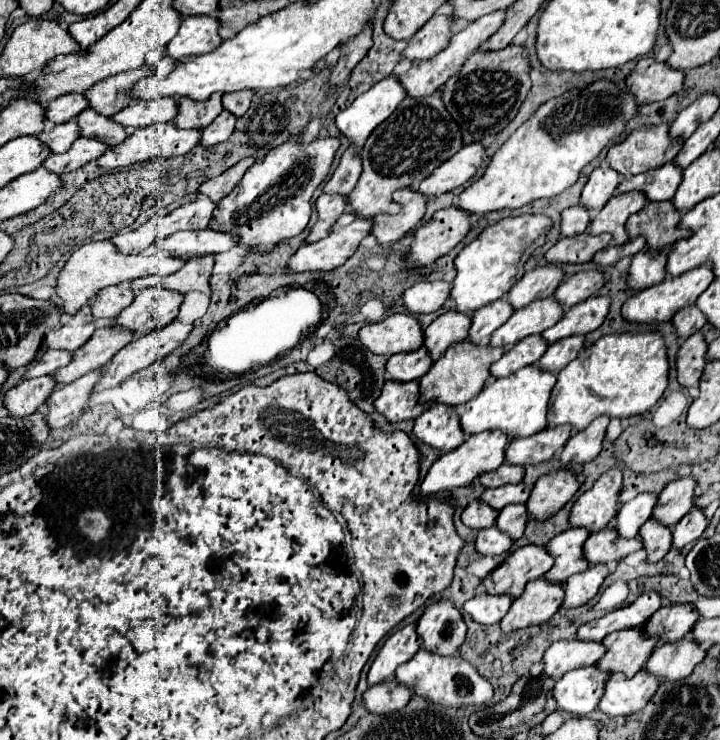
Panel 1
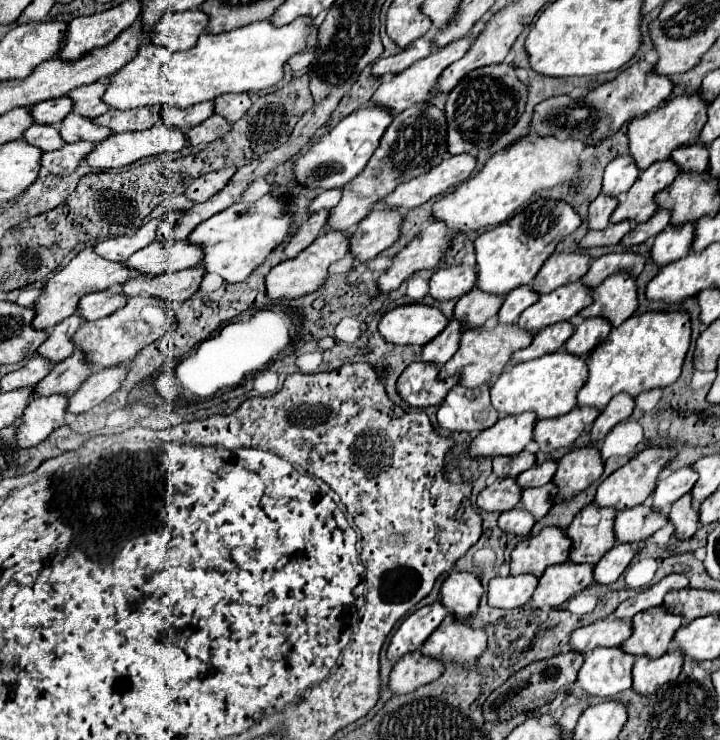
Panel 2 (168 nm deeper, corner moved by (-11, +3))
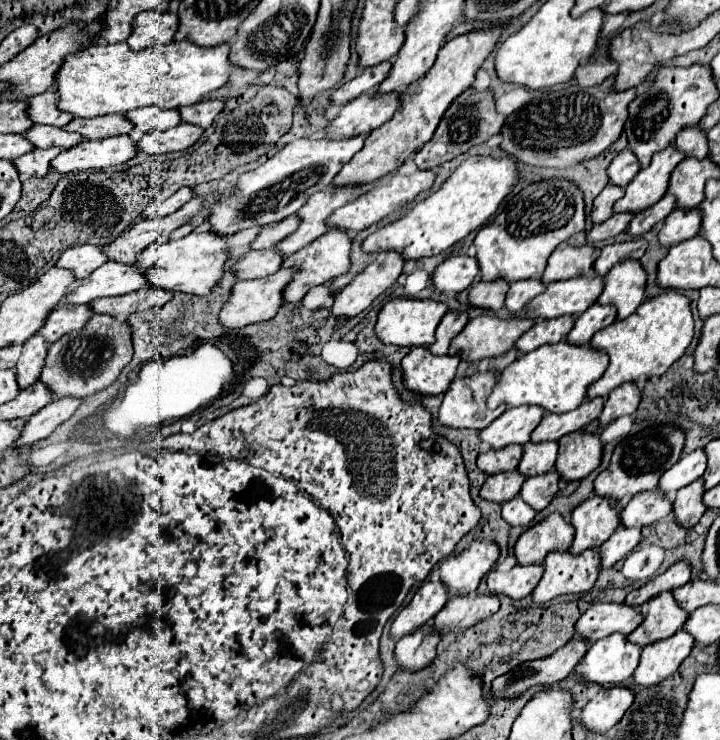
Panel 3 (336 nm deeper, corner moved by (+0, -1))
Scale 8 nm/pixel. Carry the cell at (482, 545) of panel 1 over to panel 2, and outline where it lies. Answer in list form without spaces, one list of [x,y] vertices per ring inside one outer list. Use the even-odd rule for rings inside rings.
[[[513,508],[509,512],[503,512],[499,516],[499,528],[505,532],[505,534],[515,534],[515,536],[527,536],[533,528],[535,520],[529,512],[525,512],[523,508]]]

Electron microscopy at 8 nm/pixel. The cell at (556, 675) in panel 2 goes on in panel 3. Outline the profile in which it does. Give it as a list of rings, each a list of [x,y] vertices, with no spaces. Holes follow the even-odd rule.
[[[570,640],[564,648],[558,648],[552,656],[544,660],[534,660],[528,664],[520,664],[512,672],[496,678],[492,682],[492,696],[494,698],[514,698],[526,692],[530,686],[552,686],[560,680],[564,680],[574,666],[582,660],[584,652],[588,650],[586,640]]]

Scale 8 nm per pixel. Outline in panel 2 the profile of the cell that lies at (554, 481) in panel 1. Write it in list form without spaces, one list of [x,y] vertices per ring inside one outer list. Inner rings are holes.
[[[575,448],[567,452],[559,462],[557,462],[557,472],[553,476],[553,484],[557,488],[555,500],[571,500],[575,494],[583,492],[587,486],[591,486],[603,472],[603,462],[599,456],[597,448]]]

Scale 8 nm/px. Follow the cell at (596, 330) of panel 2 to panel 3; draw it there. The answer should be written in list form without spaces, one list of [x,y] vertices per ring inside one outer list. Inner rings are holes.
[[[594,302],[584,314],[576,318],[574,328],[568,334],[568,340],[570,344],[588,344],[598,330],[610,326],[614,320],[616,320],[616,308],[612,308],[612,304],[602,306]]]

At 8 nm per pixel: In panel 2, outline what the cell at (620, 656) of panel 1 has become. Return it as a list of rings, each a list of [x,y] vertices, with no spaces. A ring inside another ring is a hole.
[[[663,606],[639,612],[633,616],[633,634],[621,644],[623,652],[639,658],[651,656],[653,660],[669,650],[673,634],[683,626],[683,618],[667,612]]]

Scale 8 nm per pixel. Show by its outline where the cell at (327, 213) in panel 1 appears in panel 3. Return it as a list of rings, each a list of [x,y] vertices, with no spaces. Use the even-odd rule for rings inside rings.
[[[276,248],[270,250],[250,250],[246,252],[234,266],[232,272],[238,280],[252,280],[262,278],[268,274],[274,274],[278,268],[282,268],[282,256]]]

